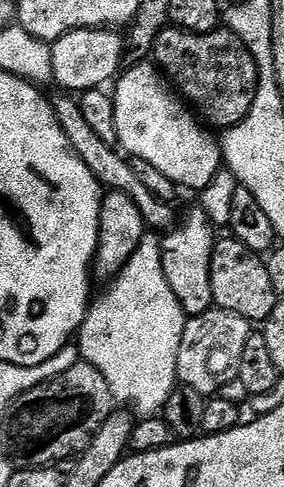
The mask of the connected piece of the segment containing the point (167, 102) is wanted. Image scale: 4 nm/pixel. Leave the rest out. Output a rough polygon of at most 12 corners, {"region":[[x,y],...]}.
{"region":[[152,64],[112,94],[120,148],[206,189],[218,138]]}

